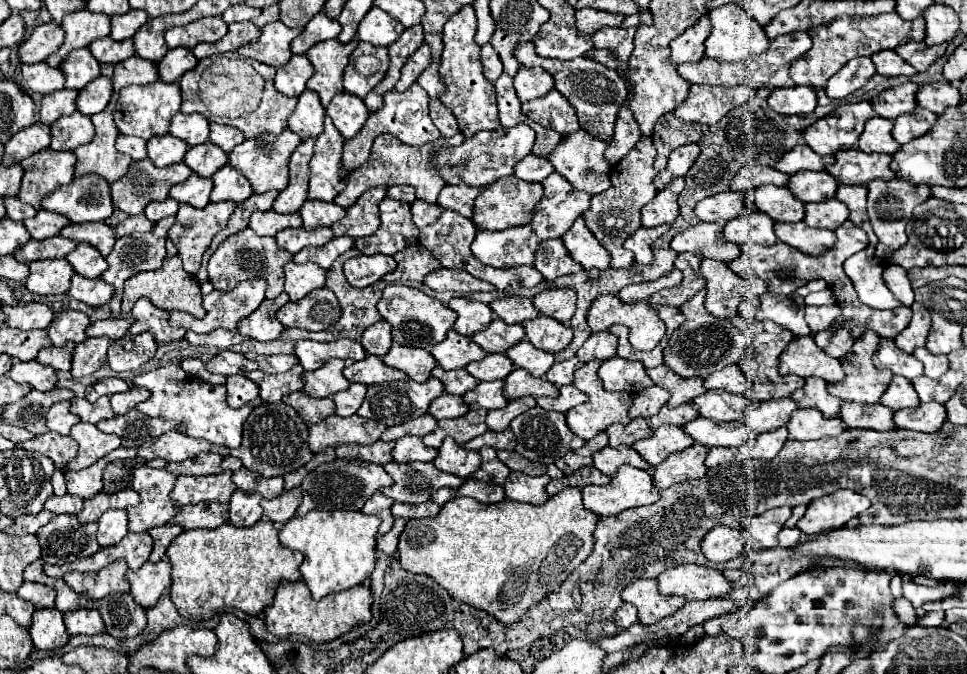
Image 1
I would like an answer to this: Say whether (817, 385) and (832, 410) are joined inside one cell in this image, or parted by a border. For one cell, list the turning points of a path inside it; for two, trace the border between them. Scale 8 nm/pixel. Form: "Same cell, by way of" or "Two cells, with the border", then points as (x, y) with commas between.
Same cell, by way of (821, 398)

